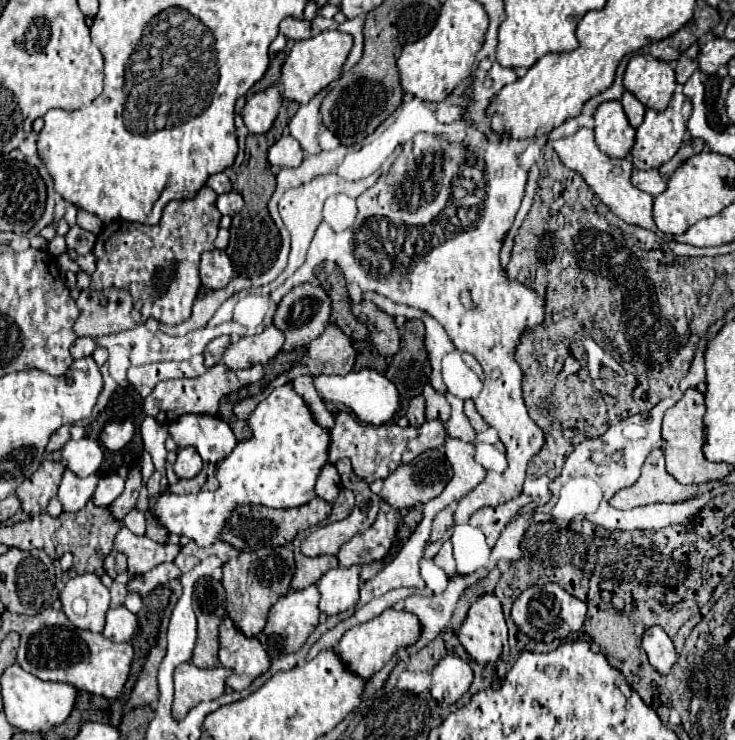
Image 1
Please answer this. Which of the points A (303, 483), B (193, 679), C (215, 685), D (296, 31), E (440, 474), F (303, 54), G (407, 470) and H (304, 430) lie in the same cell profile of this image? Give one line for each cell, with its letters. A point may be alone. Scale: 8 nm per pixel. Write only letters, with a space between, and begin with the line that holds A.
A H
B C
D
E G
F

